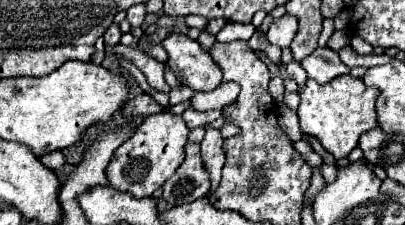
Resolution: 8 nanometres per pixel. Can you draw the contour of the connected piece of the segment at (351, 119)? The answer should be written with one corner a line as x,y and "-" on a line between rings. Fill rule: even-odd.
349,74
333,78
327,84
317,84
315,80
307,80
305,88
301,90
301,104
299,104
299,122
305,134
315,136
321,146
333,154
335,158
347,158
349,152
359,144
359,136
377,128
377,112
375,102
379,98
377,88
369,88
363,84
361,78
353,78

